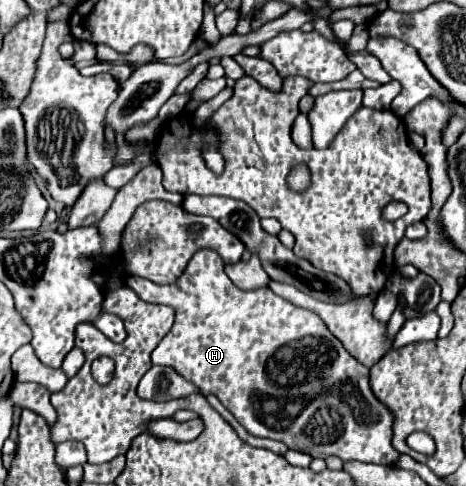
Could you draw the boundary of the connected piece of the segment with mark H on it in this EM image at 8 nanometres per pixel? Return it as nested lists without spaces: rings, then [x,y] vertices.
[[[209,249],[199,251],[191,259],[177,283],[157,285],[149,279],[127,277],[127,285],[143,301],[163,303],[175,309],[171,331],[151,353],[153,365],[173,367],[179,375],[193,381],[203,395],[215,395],[251,435],[283,441],[289,449],[321,459],[337,455],[343,461],[393,465],[401,457],[391,445],[393,415],[373,395],[369,369],[347,353],[317,313],[291,305],[271,293],[269,287],[255,291],[235,287],[225,275],[219,255]]]

